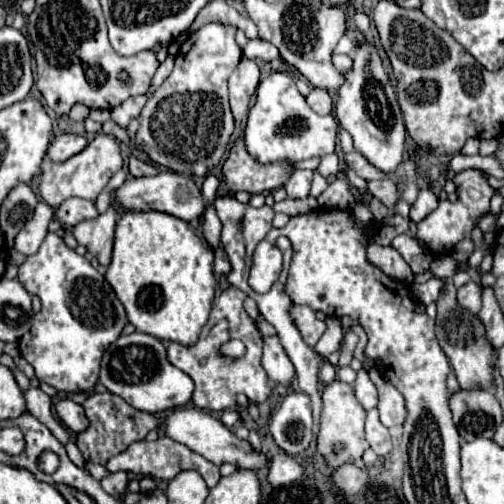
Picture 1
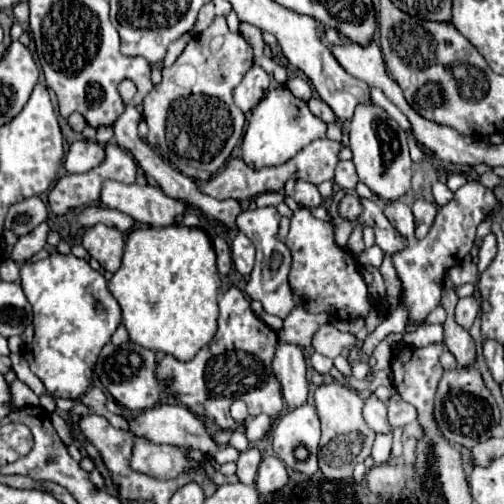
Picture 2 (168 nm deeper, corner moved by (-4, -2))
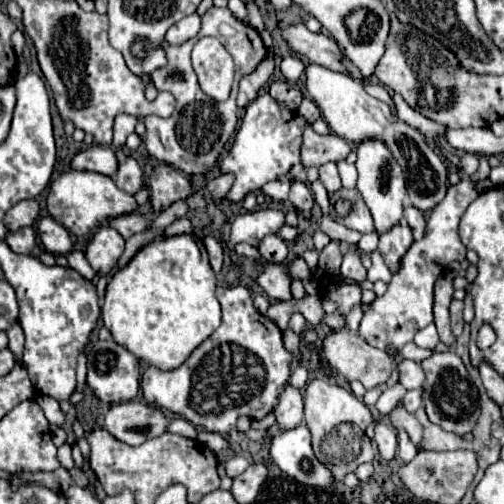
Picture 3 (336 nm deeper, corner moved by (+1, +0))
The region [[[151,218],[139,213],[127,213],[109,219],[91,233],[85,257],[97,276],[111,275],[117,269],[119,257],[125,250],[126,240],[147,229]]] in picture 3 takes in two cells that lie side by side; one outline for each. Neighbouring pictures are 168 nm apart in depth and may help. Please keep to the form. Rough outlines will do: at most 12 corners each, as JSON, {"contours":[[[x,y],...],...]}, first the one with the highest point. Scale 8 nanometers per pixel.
{"contours":[[[134,212],[109,219],[123,239],[147,229],[151,218]],[[107,223],[84,252],[98,277],[117,269],[126,240]]]}

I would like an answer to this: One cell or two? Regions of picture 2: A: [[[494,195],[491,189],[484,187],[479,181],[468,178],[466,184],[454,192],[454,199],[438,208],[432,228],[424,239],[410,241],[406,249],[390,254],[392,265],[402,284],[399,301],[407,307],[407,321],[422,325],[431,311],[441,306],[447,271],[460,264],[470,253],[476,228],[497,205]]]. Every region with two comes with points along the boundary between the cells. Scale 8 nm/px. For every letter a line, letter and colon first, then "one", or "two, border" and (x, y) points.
A: one

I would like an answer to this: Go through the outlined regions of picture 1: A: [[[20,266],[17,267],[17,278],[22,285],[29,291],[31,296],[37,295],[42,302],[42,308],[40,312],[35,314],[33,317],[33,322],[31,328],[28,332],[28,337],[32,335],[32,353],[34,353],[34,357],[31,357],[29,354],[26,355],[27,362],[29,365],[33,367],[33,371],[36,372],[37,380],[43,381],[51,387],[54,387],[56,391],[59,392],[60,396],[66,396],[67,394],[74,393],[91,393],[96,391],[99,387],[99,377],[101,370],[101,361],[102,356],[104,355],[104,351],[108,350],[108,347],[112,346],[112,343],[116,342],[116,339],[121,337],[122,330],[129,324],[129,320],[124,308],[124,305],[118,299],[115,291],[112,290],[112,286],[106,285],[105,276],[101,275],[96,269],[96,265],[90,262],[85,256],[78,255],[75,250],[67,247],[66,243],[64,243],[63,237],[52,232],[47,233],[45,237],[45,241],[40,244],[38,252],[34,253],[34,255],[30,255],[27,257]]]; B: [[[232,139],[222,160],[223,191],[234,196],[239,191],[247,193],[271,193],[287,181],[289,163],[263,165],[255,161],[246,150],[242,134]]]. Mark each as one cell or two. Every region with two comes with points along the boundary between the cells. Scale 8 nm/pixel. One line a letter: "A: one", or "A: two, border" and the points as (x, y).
A: one
B: one

